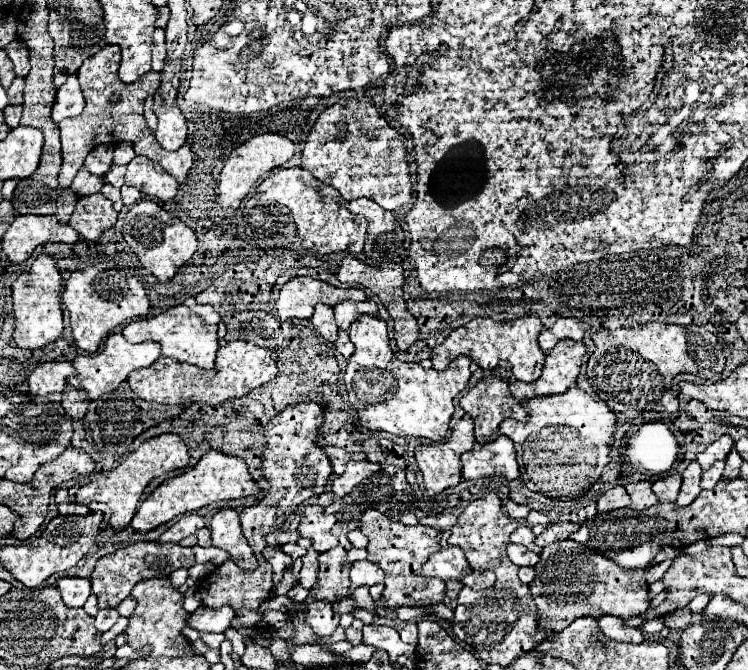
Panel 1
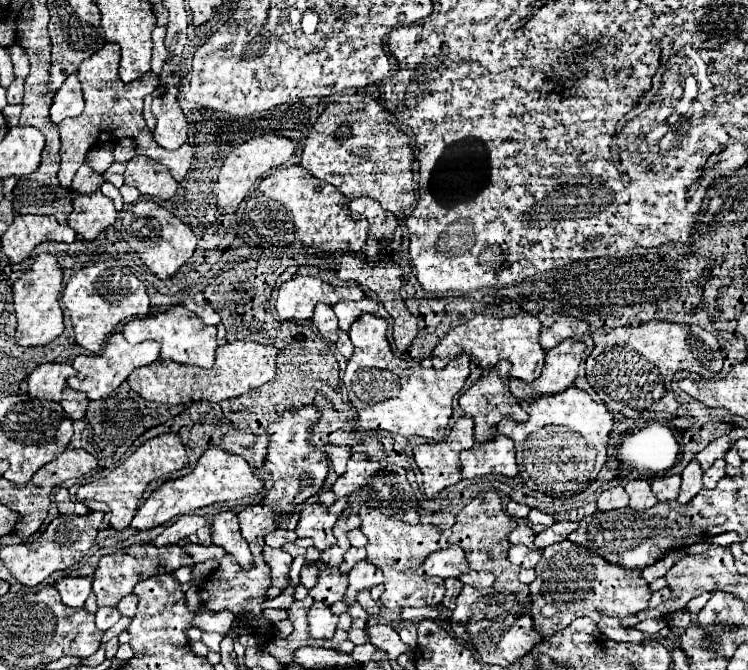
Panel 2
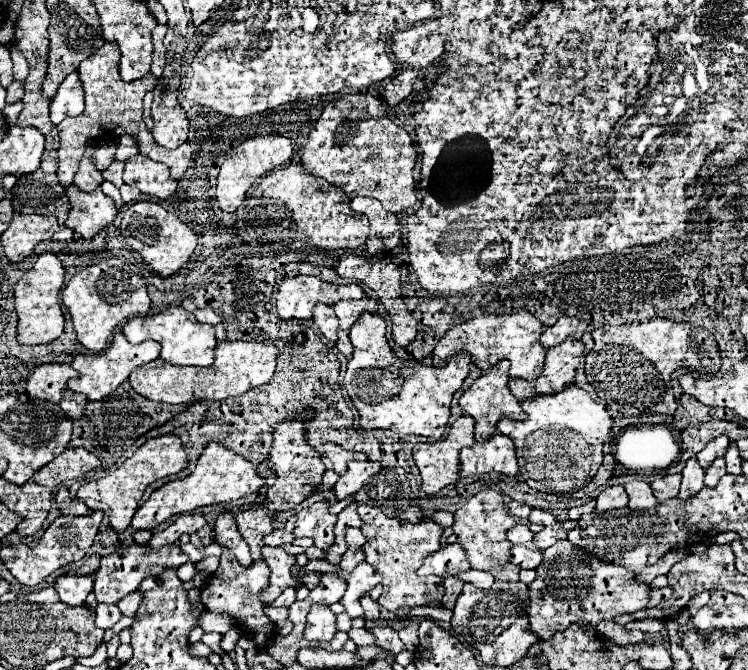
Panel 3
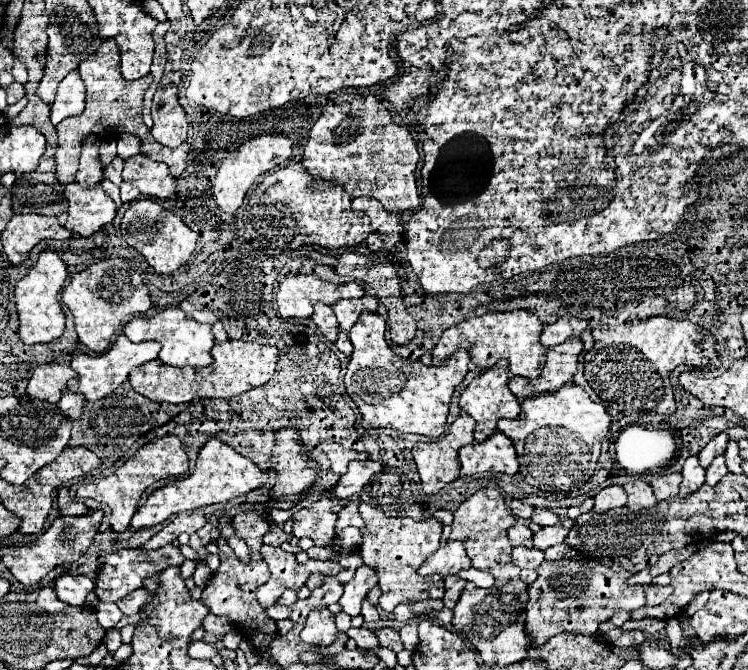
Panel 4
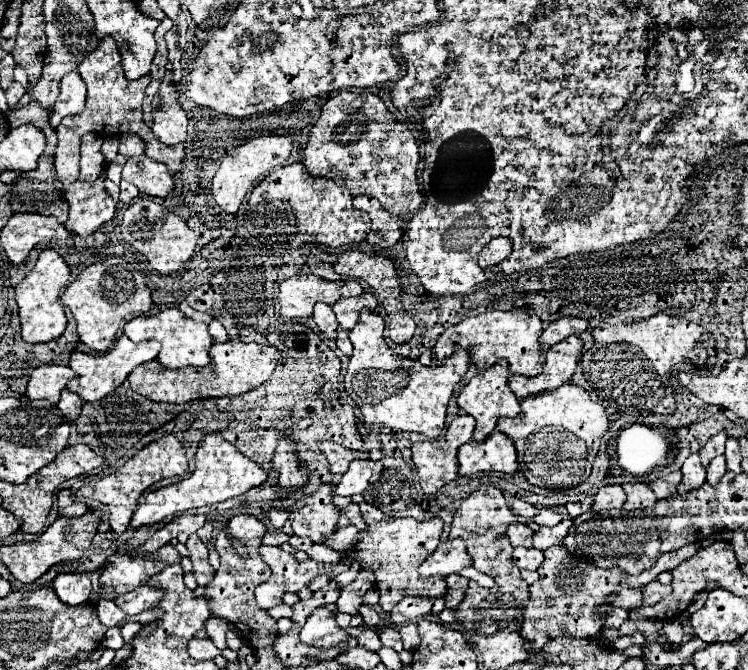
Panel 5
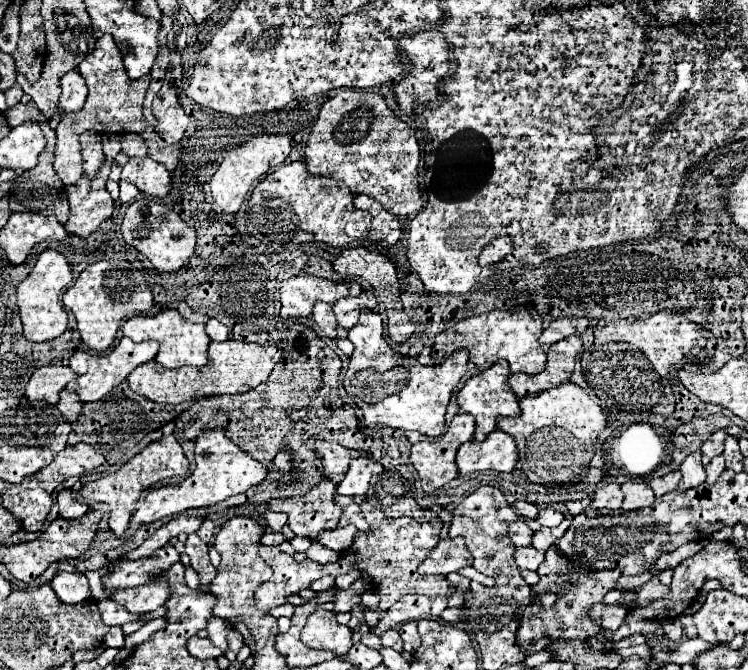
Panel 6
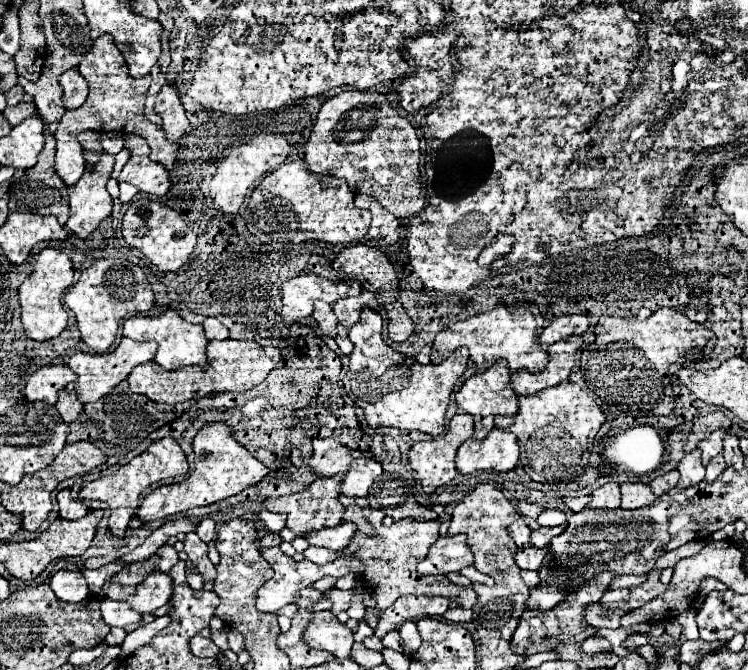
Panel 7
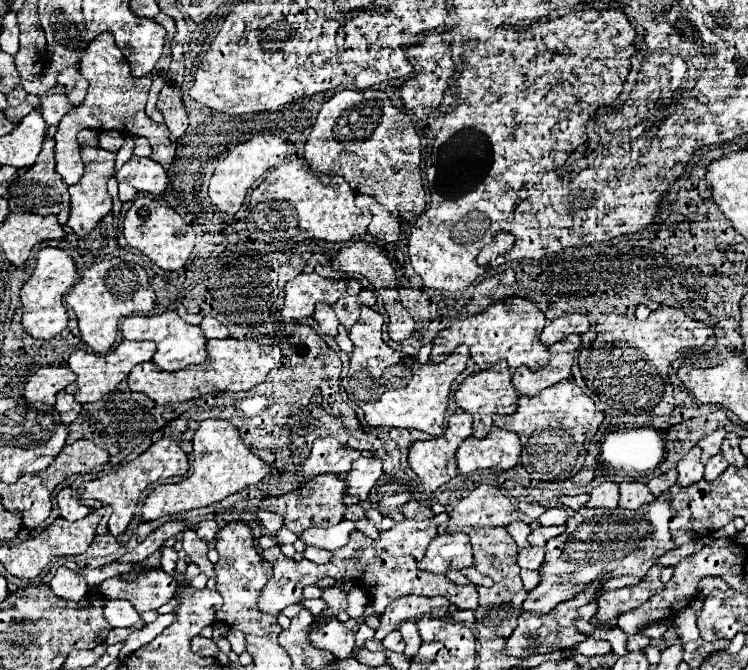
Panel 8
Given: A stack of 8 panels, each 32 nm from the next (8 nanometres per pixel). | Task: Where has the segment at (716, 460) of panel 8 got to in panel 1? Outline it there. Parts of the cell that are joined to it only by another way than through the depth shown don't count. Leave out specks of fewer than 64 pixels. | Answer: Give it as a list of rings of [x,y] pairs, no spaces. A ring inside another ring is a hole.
[[[716,462],[712,468],[702,472],[702,488],[714,488],[722,478],[722,472],[724,472],[724,462]]]

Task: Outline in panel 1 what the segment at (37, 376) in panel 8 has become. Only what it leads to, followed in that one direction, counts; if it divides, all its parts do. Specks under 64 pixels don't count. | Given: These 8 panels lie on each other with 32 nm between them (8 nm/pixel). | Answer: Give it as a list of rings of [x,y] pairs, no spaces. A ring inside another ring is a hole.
[[[44,362],[38,364],[36,370],[30,374],[30,394],[46,396],[52,402],[62,402],[62,392],[66,386],[66,378],[74,374],[70,362]]]

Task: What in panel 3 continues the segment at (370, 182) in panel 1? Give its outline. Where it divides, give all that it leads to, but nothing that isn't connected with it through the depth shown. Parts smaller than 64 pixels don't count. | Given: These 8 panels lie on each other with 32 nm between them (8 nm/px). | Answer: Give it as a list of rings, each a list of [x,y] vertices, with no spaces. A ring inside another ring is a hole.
[[[346,94],[330,102],[324,108],[320,120],[310,130],[310,136],[302,154],[302,166],[310,174],[338,186],[348,198],[356,198],[356,196],[376,198],[378,202],[382,202],[384,210],[394,212],[394,214],[414,208],[418,202],[416,186],[412,178],[414,164],[416,164],[416,148],[412,144],[410,134],[402,130],[400,126],[396,126],[386,116],[386,108],[382,106],[382,102],[370,94]]]

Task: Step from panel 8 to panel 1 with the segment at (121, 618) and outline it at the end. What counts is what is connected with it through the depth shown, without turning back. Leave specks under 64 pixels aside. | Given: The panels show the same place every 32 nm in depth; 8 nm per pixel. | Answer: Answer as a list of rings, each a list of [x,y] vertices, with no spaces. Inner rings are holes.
[[[106,608],[106,610],[100,610],[98,614],[96,614],[96,618],[94,618],[94,626],[96,626],[96,630],[98,632],[106,632],[106,630],[110,630],[112,628],[112,624],[118,620],[118,612],[116,612],[116,608]]]

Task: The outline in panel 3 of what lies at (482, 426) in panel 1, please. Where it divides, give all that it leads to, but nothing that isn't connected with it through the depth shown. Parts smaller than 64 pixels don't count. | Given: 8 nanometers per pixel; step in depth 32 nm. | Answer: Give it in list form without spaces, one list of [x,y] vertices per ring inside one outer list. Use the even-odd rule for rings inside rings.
[[[500,360],[496,366],[490,368],[488,374],[474,380],[472,386],[458,400],[460,408],[476,420],[476,430],[474,430],[476,442],[486,442],[488,438],[492,438],[496,434],[496,424],[502,418],[510,418],[510,420],[524,420],[526,418],[524,410],[520,408],[520,402],[516,400],[516,396],[508,388],[508,380],[510,380],[508,370],[510,370],[508,360]]]

